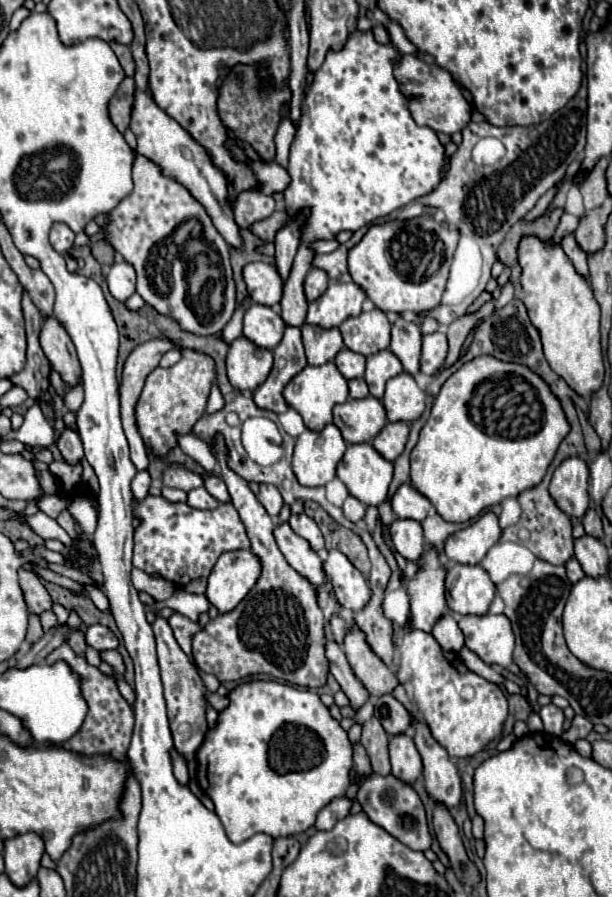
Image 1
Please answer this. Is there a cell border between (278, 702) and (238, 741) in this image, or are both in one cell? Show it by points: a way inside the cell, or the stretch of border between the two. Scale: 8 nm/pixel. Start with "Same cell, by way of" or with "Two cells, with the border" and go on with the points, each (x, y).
Same cell, by way of (258, 727)

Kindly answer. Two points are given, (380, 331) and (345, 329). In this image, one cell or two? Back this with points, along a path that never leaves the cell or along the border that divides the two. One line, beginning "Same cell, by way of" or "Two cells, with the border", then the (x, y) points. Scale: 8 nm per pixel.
Same cell, by way of (359, 324)

